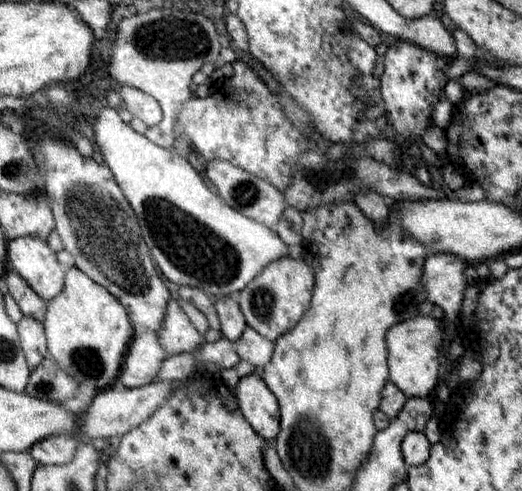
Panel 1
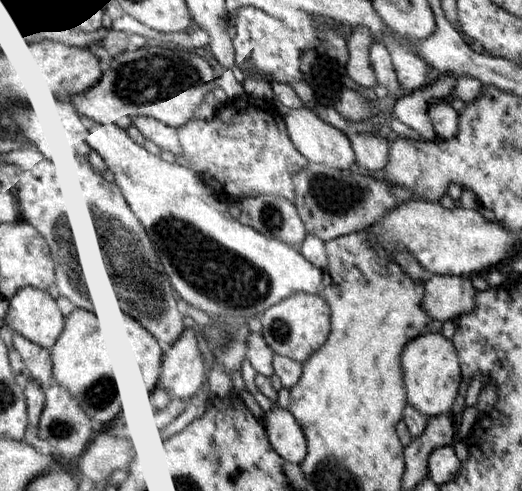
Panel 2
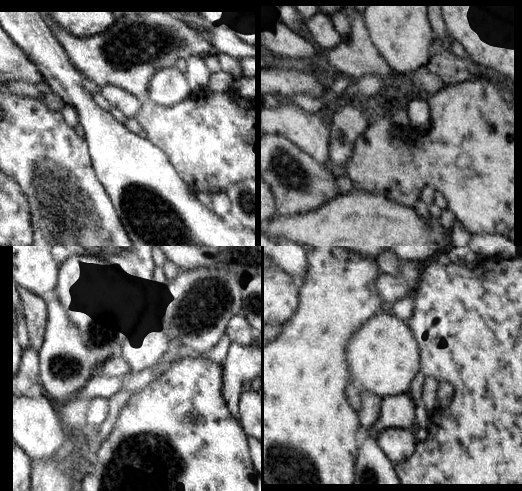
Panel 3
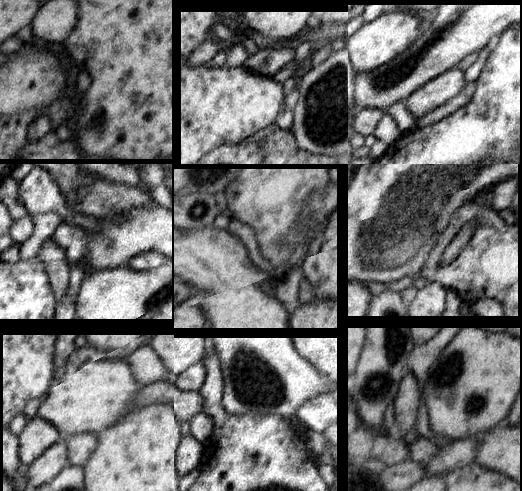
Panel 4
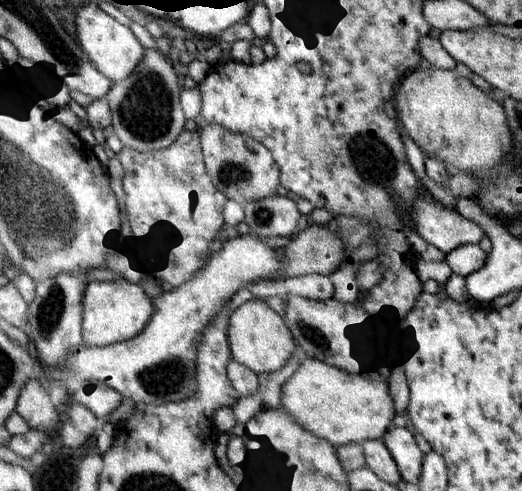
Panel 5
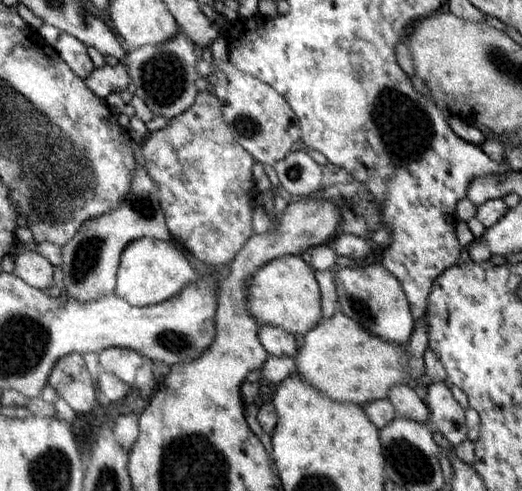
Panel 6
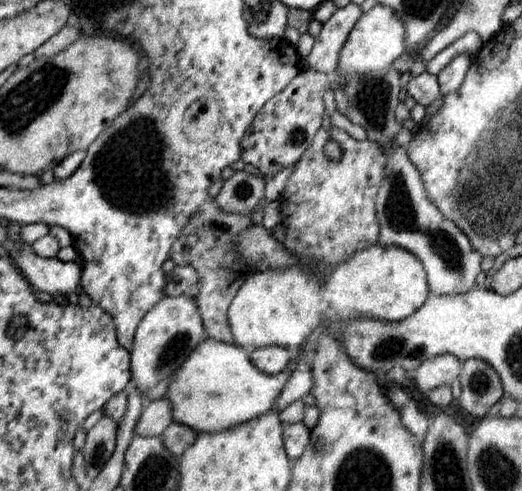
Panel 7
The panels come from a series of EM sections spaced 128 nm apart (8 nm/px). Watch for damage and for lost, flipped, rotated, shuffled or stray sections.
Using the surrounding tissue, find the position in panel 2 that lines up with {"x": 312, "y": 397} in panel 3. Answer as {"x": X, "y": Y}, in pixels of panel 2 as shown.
{"x": 352, "y": 425}

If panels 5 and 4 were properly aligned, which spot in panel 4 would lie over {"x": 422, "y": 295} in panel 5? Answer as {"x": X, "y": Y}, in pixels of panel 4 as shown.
{"x": 39, "y": 258}

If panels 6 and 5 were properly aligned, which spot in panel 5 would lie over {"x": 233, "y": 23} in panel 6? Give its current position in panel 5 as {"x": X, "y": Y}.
{"x": 209, "y": 62}

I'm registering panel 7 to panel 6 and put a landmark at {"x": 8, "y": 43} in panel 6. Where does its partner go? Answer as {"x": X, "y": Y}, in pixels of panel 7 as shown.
{"x": 521, "y": 48}

